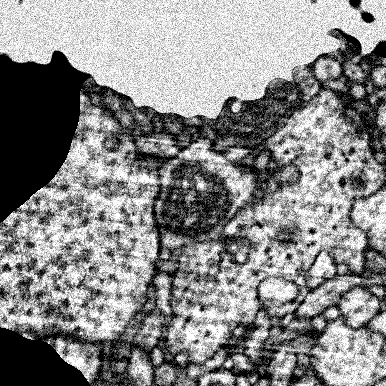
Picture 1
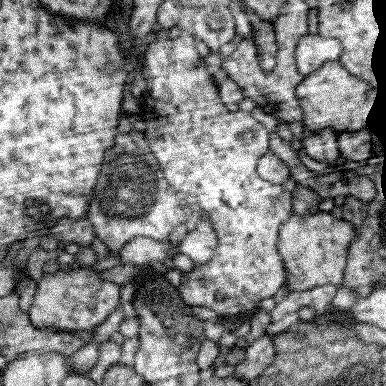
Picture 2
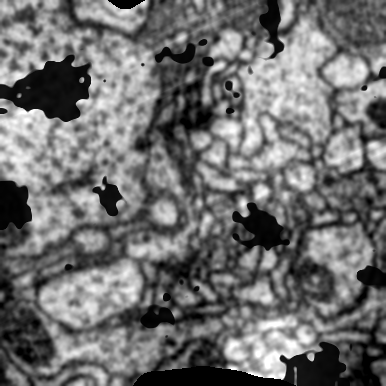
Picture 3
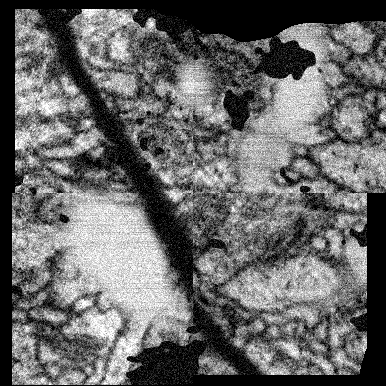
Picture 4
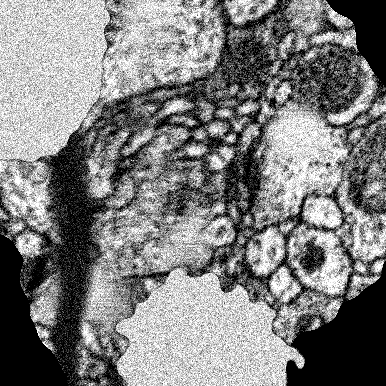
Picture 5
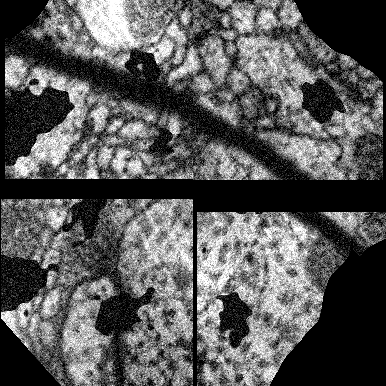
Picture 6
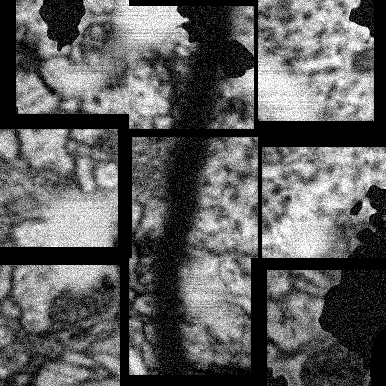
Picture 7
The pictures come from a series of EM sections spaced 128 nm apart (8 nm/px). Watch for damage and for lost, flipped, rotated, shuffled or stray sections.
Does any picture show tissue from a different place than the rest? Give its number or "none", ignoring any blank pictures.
4

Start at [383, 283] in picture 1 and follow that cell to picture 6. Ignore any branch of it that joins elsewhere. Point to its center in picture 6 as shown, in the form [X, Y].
[46, 33]

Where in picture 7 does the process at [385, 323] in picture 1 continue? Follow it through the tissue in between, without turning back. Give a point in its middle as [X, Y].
[3, 145]

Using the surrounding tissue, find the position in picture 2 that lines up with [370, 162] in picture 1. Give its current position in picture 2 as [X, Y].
[275, 285]

